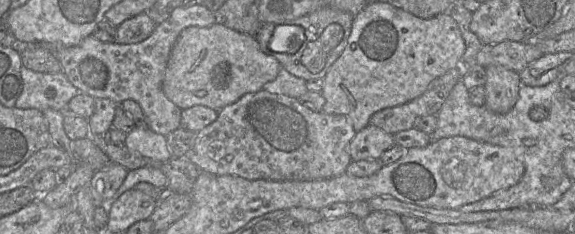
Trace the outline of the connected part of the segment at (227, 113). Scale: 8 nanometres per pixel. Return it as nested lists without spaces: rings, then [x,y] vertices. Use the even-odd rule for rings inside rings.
[[[265,90],[248,93],[235,103],[218,111],[214,122],[196,133],[195,141],[185,158],[200,171],[214,175],[239,176],[247,180],[313,181],[346,173],[352,162],[349,144],[356,132],[348,117],[313,112],[293,97]]]

